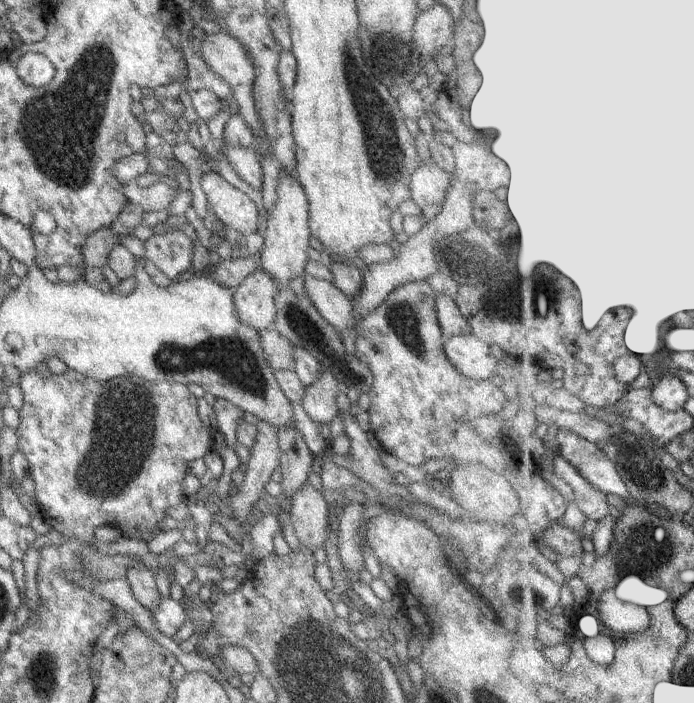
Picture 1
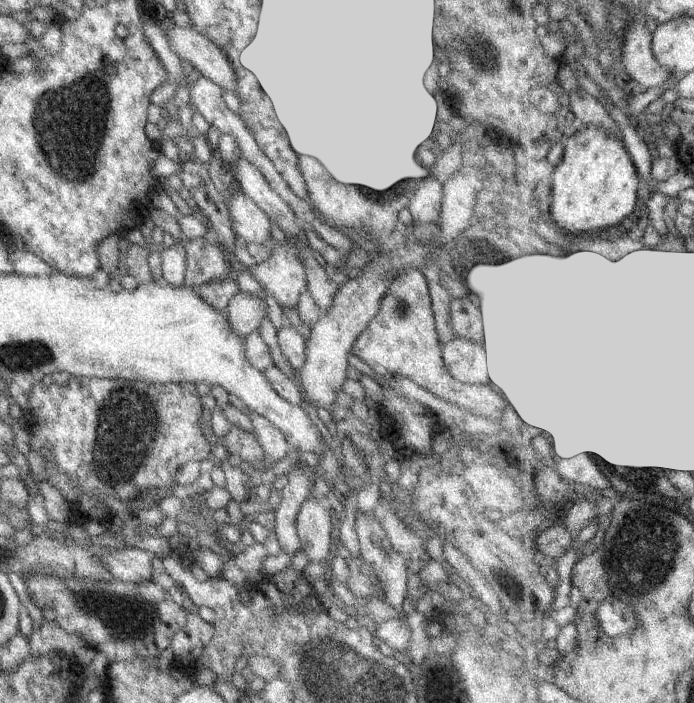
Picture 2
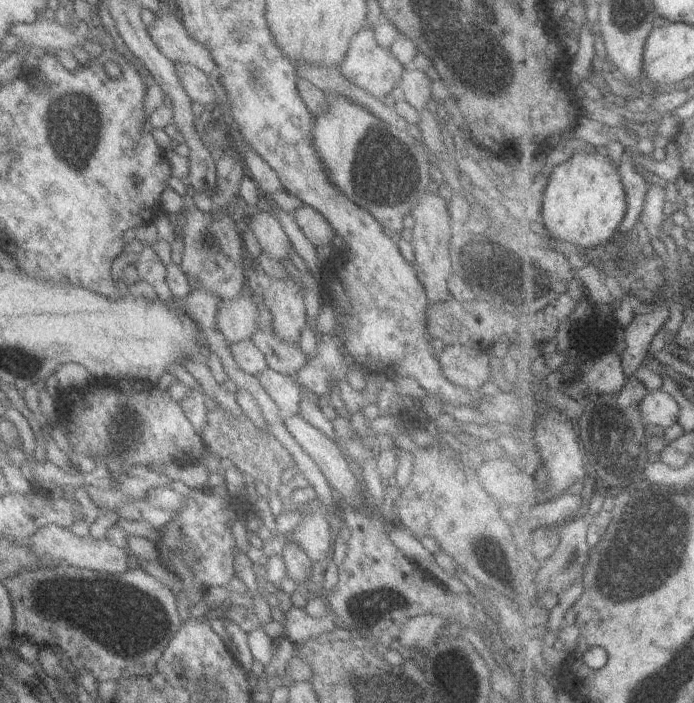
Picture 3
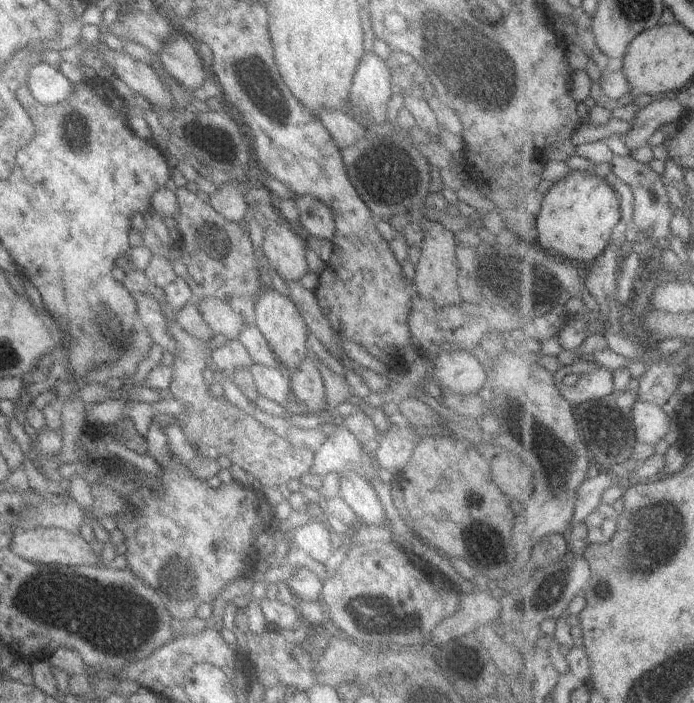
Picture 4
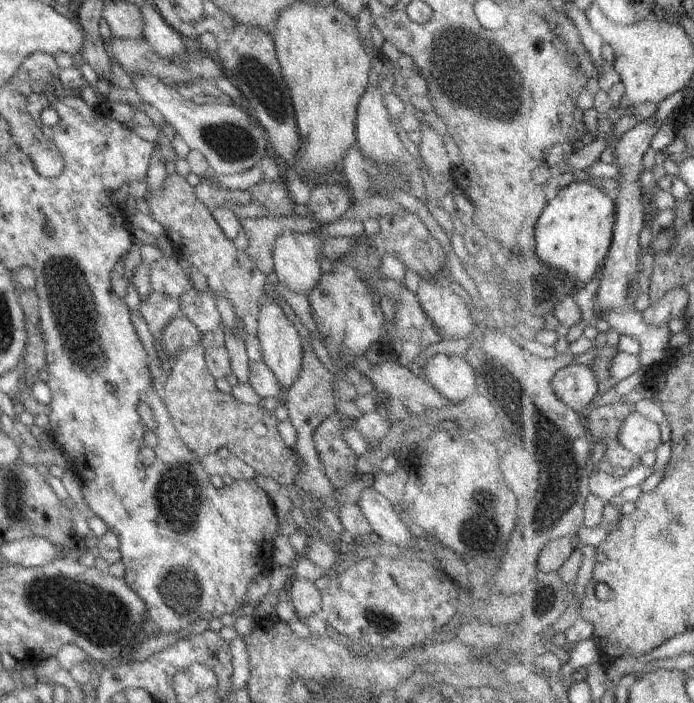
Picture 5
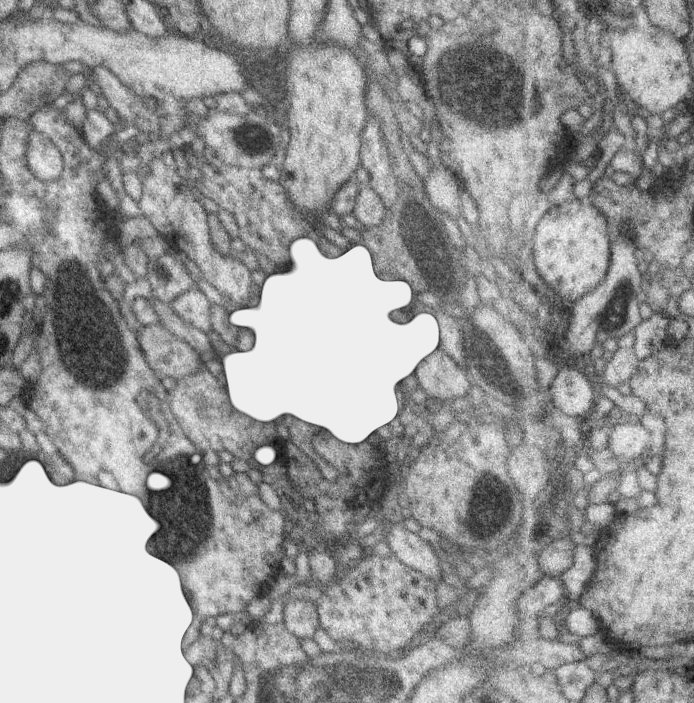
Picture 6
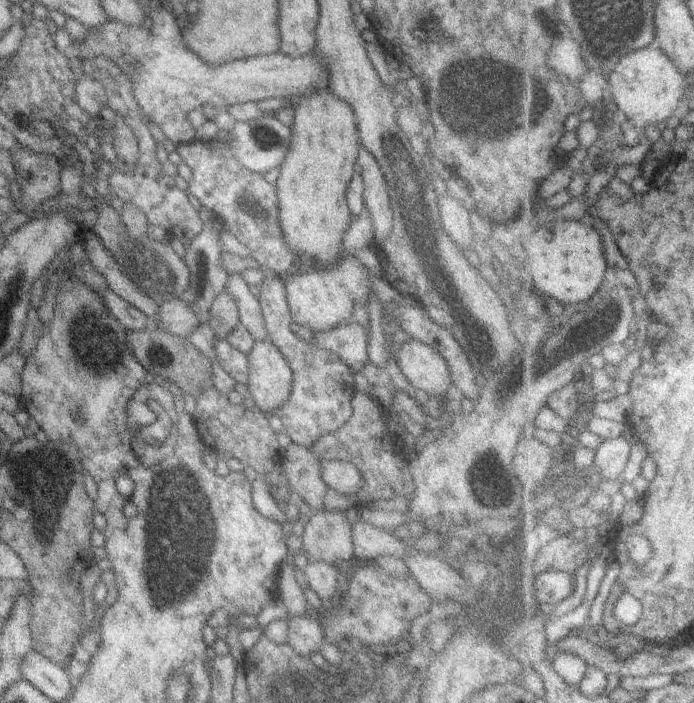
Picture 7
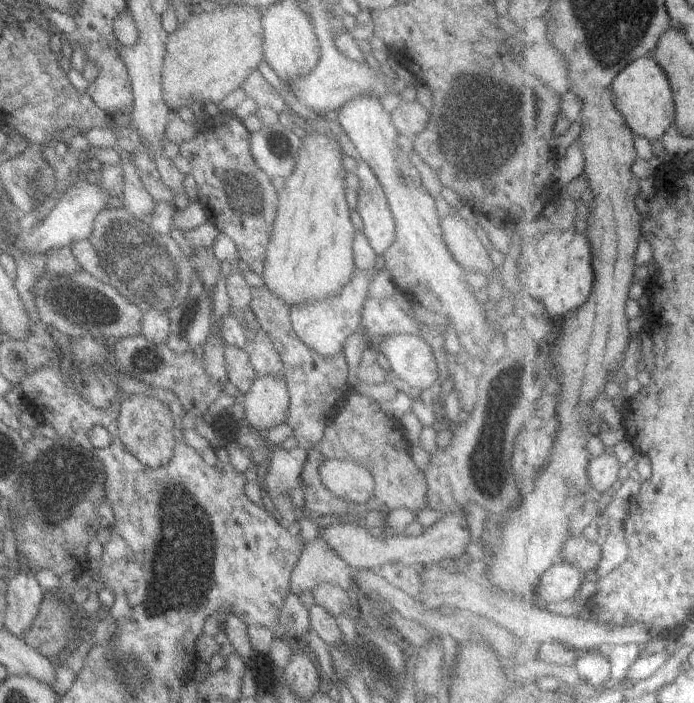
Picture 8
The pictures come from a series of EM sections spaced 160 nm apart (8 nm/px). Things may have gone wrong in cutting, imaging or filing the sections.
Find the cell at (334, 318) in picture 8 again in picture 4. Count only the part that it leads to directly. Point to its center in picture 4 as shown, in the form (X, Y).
(284, 251)

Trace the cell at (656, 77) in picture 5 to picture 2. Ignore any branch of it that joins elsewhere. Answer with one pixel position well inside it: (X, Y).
(683, 45)

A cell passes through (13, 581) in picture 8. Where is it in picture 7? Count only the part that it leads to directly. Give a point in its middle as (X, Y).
(15, 641)

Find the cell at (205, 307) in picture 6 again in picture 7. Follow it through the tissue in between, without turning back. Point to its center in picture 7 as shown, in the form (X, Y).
(174, 317)

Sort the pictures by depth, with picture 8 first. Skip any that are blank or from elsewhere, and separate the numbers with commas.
8, 7, 6, 5, 4, 3, 2, 1

